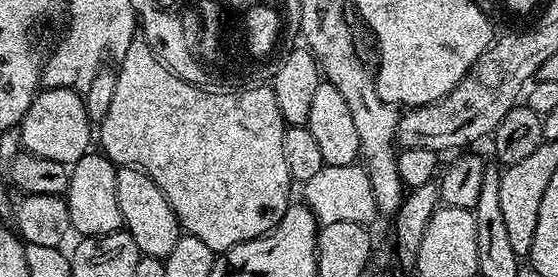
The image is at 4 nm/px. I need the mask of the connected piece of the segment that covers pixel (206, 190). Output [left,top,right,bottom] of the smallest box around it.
[101,37,291,252]

